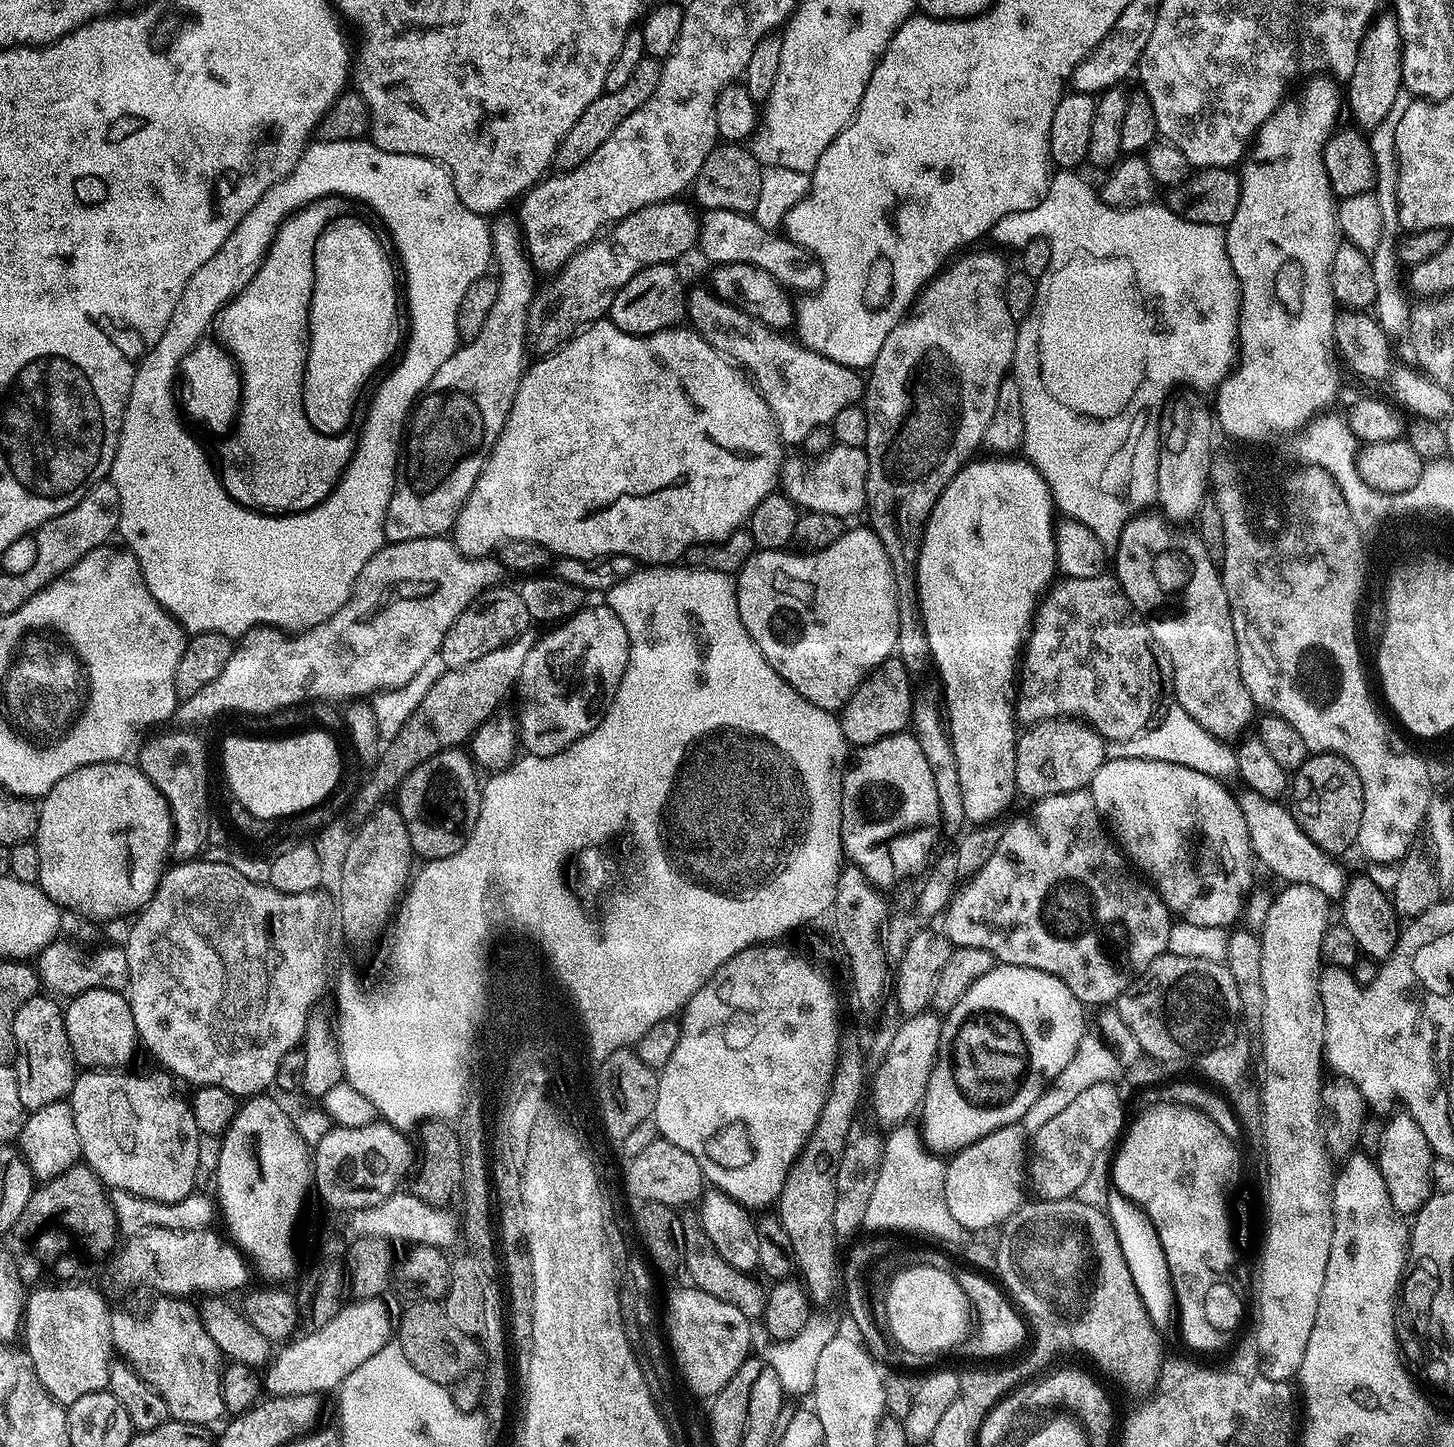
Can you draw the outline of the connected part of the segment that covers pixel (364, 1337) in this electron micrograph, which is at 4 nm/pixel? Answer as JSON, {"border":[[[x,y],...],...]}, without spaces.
{"border":[[[376,1297],[345,1303],[332,1320],[317,1327],[318,1332],[289,1341],[275,1353],[263,1373],[263,1391],[269,1397],[335,1391],[349,1374],[391,1341],[394,1316],[391,1316],[385,1302],[385,1299]]]}

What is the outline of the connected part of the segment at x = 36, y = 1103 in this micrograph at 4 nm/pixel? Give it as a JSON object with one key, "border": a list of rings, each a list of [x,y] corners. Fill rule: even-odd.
{"border":[[[44,994],[30,997],[14,1014],[14,1038],[19,1059],[24,1059],[28,1076],[17,1075],[18,1098],[26,1110],[50,1106],[50,1102],[68,1100],[78,1075],[78,1065],[70,1038],[66,1034],[64,1008],[56,1005],[55,999]],[[45,996],[45,997],[44,997]],[[50,999],[50,1000],[47,1000]]]}

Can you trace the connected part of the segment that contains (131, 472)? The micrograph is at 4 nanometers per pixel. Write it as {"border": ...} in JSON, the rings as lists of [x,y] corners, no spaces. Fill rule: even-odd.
{"border":[[[361,138],[309,143],[291,174],[262,194],[254,210],[250,210],[246,218],[238,222],[230,238],[222,242],[222,250],[218,250],[218,254],[214,254],[214,258],[210,258],[210,262],[206,262],[206,266],[198,269],[190,282],[186,282],[186,290],[182,290],[182,298],[178,298],[178,306],[174,306],[174,314],[162,338],[158,338],[155,346],[145,352],[143,360],[136,366],[134,386],[130,386],[130,398],[126,402],[110,473],[120,499],[119,539],[124,539],[121,541],[128,551],[135,554],[150,594],[154,594],[154,598],[180,623],[185,633],[217,632],[229,638],[239,638],[254,627],[271,626],[295,634],[318,626],[352,597],[362,566],[366,566],[366,562],[370,562],[386,543],[386,506],[396,485],[396,465],[402,459],[402,441],[408,418],[430,378],[438,374],[442,362],[446,362],[446,358],[457,350],[456,322],[462,294],[466,294],[474,278],[489,271],[492,263],[489,225],[485,217],[462,206],[454,190],[454,182],[444,167],[421,156],[383,152]],[[323,196],[342,196],[361,205],[369,204],[373,208],[371,211],[384,219],[383,227],[386,232],[388,227],[404,263],[402,280],[408,283],[408,320],[412,329],[409,332],[407,329],[406,343],[395,361],[397,364],[391,365],[392,373],[377,386],[368,408],[366,404],[356,449],[324,501],[317,508],[305,512],[253,512],[226,494],[219,475],[215,471],[212,473],[212,464],[203,446],[192,437],[191,431],[180,428],[182,412],[177,397],[172,397],[172,383],[177,383],[188,344],[200,336],[200,328],[212,328],[228,301],[251,282],[254,274],[258,274],[268,247],[274,242],[284,221]]]}

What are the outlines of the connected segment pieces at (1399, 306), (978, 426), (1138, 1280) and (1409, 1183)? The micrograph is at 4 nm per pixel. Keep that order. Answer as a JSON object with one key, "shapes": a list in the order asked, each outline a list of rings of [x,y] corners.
{"shapes":[[[[1403,99],[1396,100],[1388,117],[1386,117],[1379,126],[1371,129],[1370,135],[1368,136],[1368,145],[1372,148],[1372,157],[1374,158],[1374,166],[1376,167],[1374,193],[1378,202],[1381,204],[1382,220],[1384,222],[1384,235],[1381,241],[1378,242],[1377,248],[1370,253],[1374,281],[1377,287],[1374,317],[1380,324],[1382,330],[1392,328],[1392,332],[1396,332],[1396,328],[1404,328],[1404,319],[1410,315],[1410,303],[1408,304],[1407,298],[1400,293],[1399,288],[1396,286],[1398,282],[1396,278],[1396,268],[1398,269],[1398,261],[1396,258],[1396,235],[1398,232],[1398,221],[1396,219],[1396,183],[1400,177],[1400,171],[1396,169],[1394,130],[1398,130],[1398,122],[1404,113],[1404,106],[1405,101]]],[[[976,250],[953,259],[917,296],[904,319],[886,334],[886,342],[882,342],[882,350],[878,350],[878,358],[866,376],[862,397],[866,414],[863,450],[868,455],[866,517],[890,558],[896,599],[901,602],[916,599],[916,559],[924,523],[942,490],[977,455],[976,447],[983,445],[986,426],[994,418],[998,390],[1009,375],[1016,349],[1018,322],[1006,310],[1004,297],[1009,265],[1004,265],[996,252],[972,251]]],[[[1115,1188],[1109,1189],[1105,1211],[1111,1218],[1115,1233],[1118,1234],[1119,1246],[1123,1257],[1130,1268],[1135,1289],[1142,1298],[1146,1312],[1151,1318],[1157,1332],[1166,1334],[1176,1320],[1175,1292],[1172,1286],[1172,1276],[1169,1274],[1169,1264],[1166,1262],[1165,1250],[1161,1239],[1157,1236],[1149,1218],[1132,1200]]],[[[1393,1115],[1391,1117],[1393,1120],[1388,1120],[1384,1125],[1385,1136],[1382,1138],[1378,1163],[1382,1178],[1386,1182],[1386,1190],[1390,1190],[1390,1202],[1394,1202],[1396,1211],[1401,1214],[1415,1214],[1434,1192],[1432,1187],[1434,1153],[1426,1134],[1422,1132],[1422,1126],[1418,1126],[1418,1122],[1414,1122],[1412,1116],[1399,1115]]]]}

